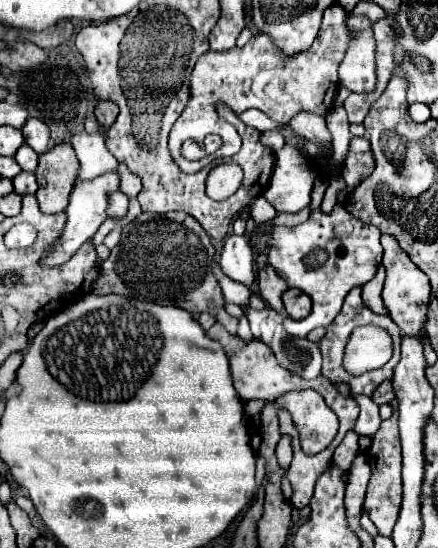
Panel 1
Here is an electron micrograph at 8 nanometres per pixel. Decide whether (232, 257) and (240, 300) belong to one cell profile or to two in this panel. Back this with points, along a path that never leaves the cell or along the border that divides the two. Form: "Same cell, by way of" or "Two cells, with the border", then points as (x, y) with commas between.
Two cells, with the border (219, 272), (222, 272), (225, 276), (228, 276), (231, 280), (240, 282), (241, 284), (248, 286), (250, 289), (253, 289)

